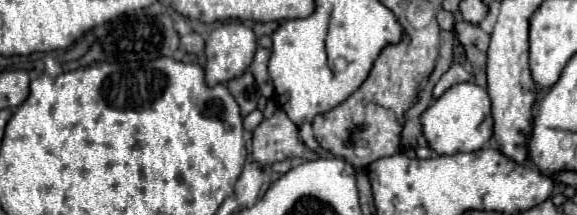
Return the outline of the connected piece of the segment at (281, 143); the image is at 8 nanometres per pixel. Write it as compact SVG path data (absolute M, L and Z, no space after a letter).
M278 110L272 118L266 118L256 126L252 140L252 158L264 168L286 158L316 160L318 154L304 146L298 136L298 126L286 116L286 112Z

